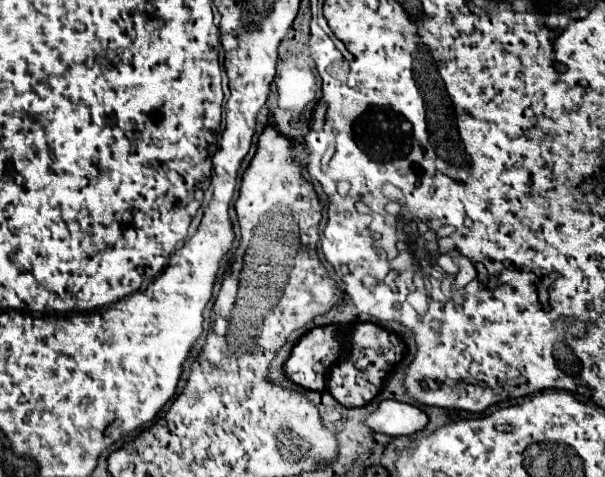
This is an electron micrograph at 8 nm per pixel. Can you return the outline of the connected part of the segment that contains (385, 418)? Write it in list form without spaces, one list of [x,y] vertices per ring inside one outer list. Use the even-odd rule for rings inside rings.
[[[382,401],[380,407],[368,415],[366,425],[386,435],[410,435],[428,425],[428,415],[410,403]]]

